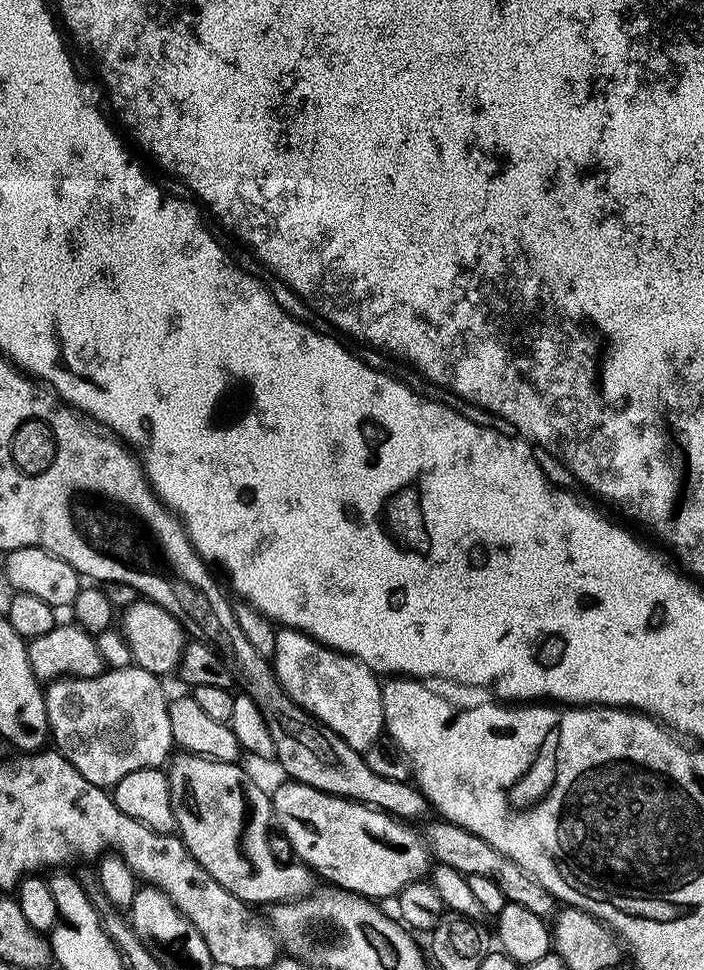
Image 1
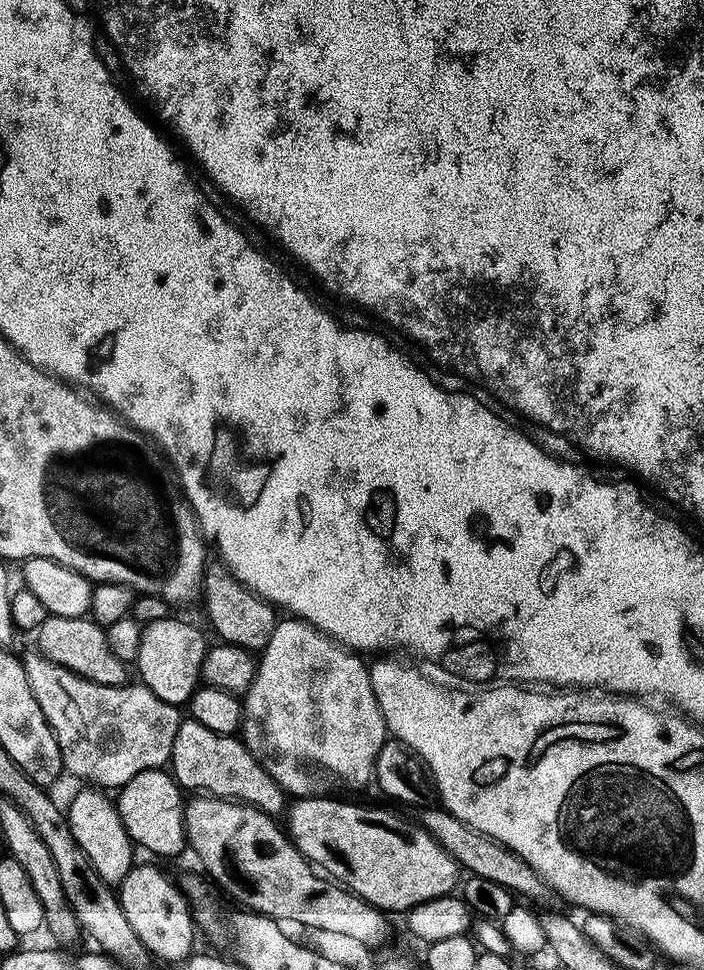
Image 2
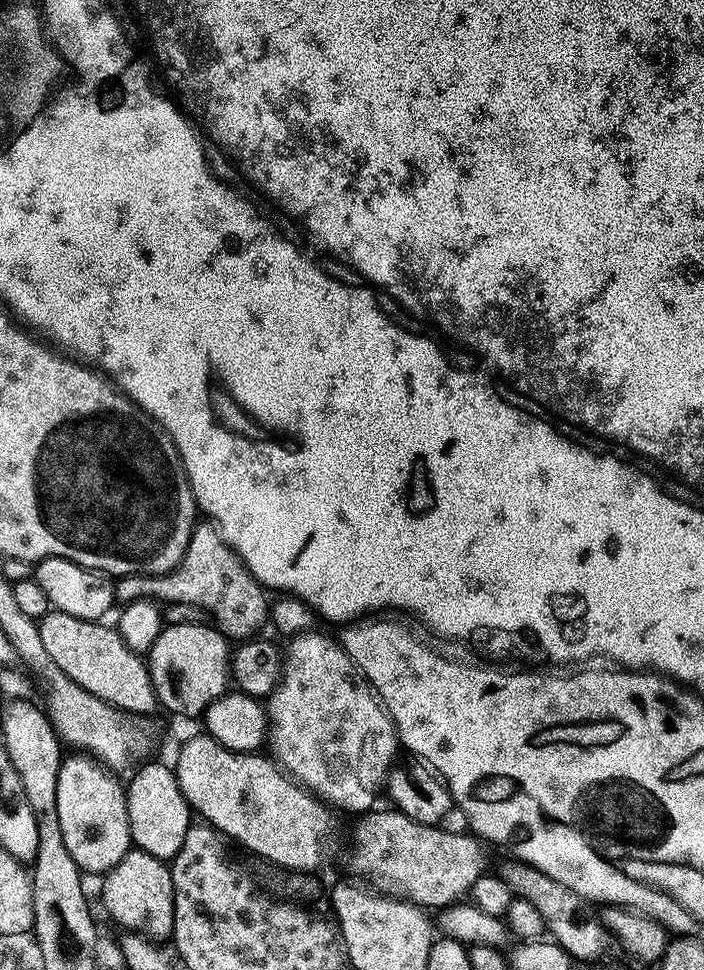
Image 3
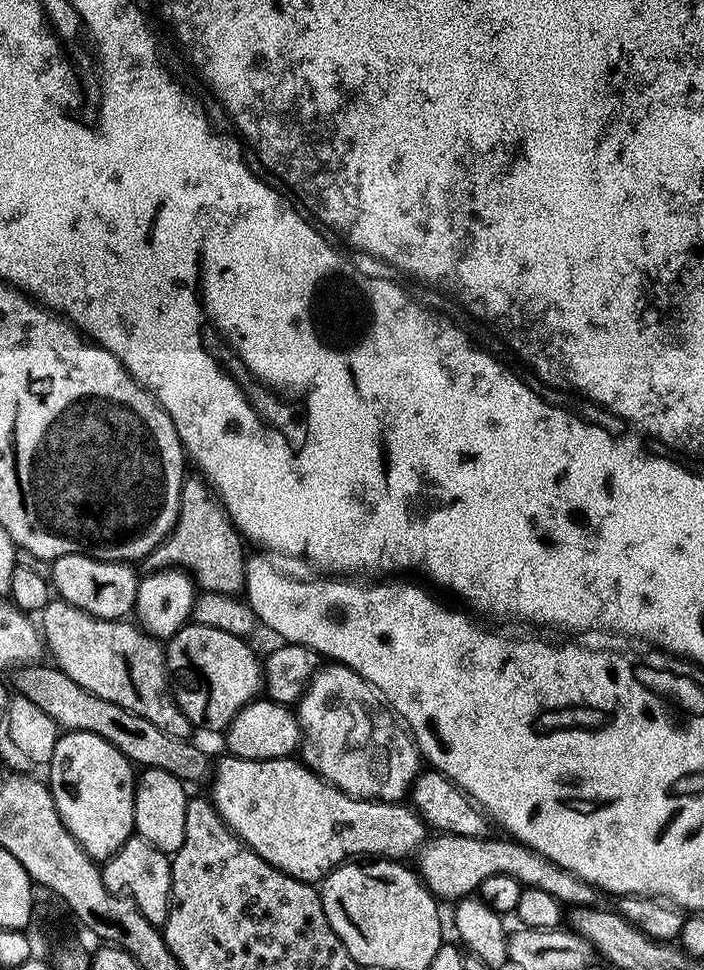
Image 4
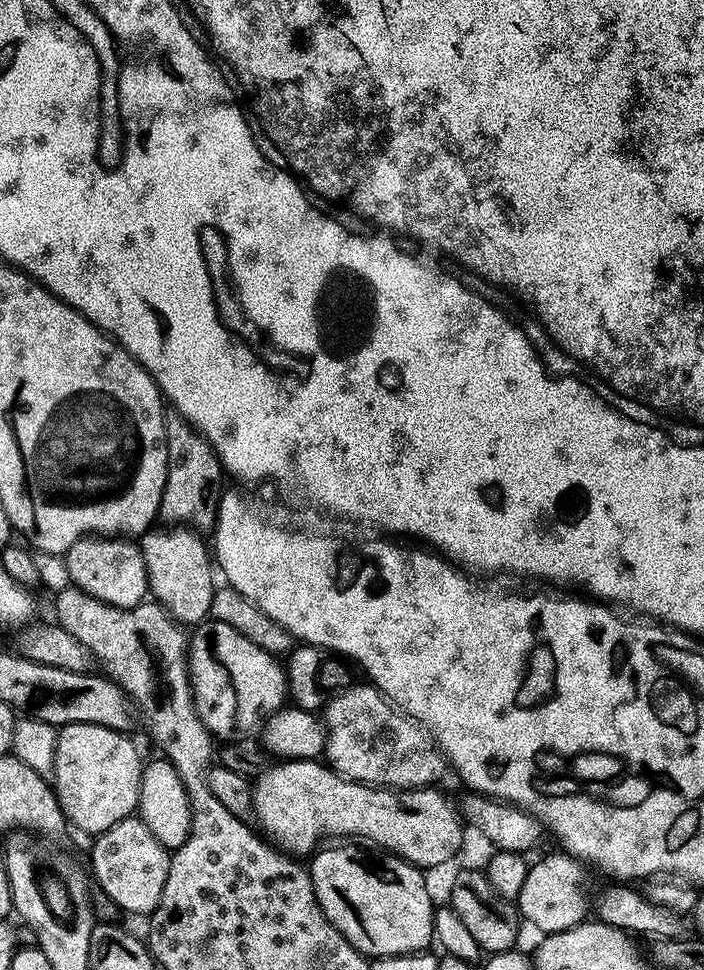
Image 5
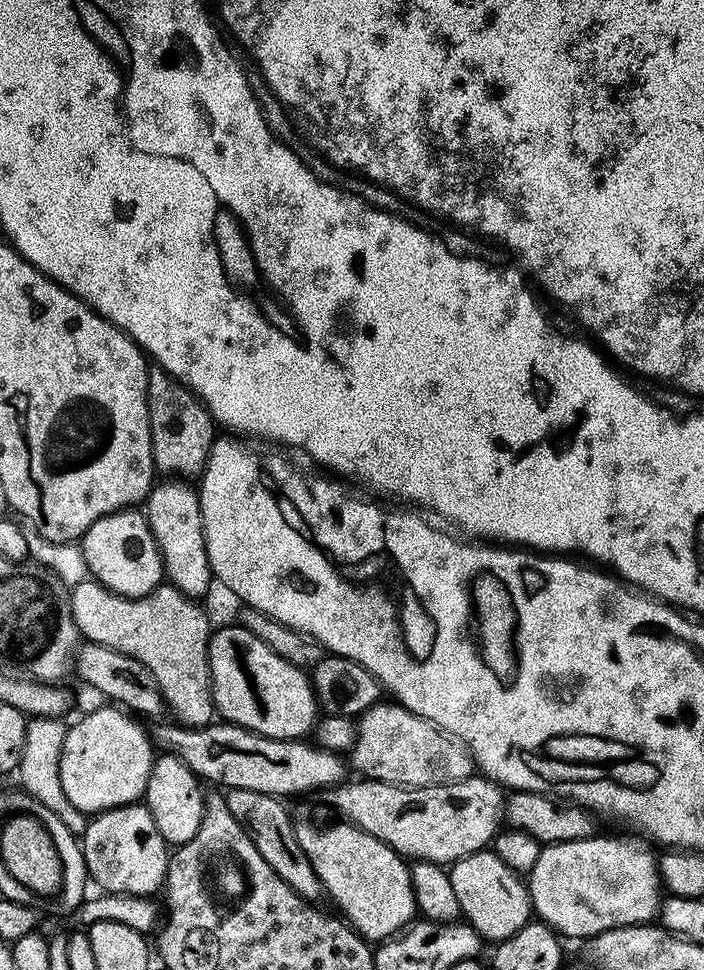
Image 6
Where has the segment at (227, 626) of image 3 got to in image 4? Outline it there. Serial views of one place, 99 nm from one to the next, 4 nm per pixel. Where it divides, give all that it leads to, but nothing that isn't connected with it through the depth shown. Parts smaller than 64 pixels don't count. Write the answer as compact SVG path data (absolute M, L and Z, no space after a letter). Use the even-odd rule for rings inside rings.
M196 474L185 475L178 506L178 518L170 534L142 561L143 571L183 569L195 581L197 589L231 596L244 592L245 541L232 524L228 512L212 491L211 484Z

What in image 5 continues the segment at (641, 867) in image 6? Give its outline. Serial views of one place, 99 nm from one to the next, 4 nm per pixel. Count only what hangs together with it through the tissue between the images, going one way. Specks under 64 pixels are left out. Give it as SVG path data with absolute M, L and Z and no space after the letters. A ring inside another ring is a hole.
M556 850L553 856L544 856L537 864L533 863L526 874L522 894L518 898L518 911L525 921L528 920L540 931L540 934L570 930L585 923L590 912L590 894L588 898L588 880L584 877L585 865Z

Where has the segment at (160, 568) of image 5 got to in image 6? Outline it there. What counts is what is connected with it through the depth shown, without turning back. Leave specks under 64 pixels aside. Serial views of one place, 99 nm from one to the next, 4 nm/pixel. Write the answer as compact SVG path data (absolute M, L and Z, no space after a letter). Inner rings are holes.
M164 478L153 483L142 511L148 518L148 529L154 534L160 556L164 560L167 581L180 592L202 598L211 582L212 567L204 537L200 494L187 479Z

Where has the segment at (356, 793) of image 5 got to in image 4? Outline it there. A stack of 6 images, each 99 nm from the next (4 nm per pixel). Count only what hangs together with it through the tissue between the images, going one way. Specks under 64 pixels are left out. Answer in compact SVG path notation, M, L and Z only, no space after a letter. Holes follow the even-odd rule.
M224 754L224 757L222 757L217 764L215 761L214 771L210 776L210 785L211 784L211 802L218 810L220 817L228 823L228 827L231 828L244 843L249 844L261 858L266 862L270 862L270 866L274 866L278 870L285 872L286 875L293 876L299 880L319 882L323 880L325 874L337 868L338 865L345 863L349 858L387 858L400 862L408 858L404 856L410 855L412 851L413 855L426 840L426 835L424 836L424 832L426 833L426 825L424 821L420 819L415 808L404 802L391 804L390 802L382 802L381 800L359 800L358 798L354 798L350 794L338 790L333 784L329 784L328 781L323 780L317 772L310 771L303 762L296 758L285 758L282 760L243 760L231 754Z

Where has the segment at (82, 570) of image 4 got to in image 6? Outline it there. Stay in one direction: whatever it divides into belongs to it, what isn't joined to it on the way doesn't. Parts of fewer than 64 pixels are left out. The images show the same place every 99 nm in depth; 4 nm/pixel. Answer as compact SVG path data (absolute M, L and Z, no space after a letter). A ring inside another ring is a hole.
M125 510L98 518L80 537L78 547L87 575L119 596L145 596L160 587L165 579L164 560L143 511Z

